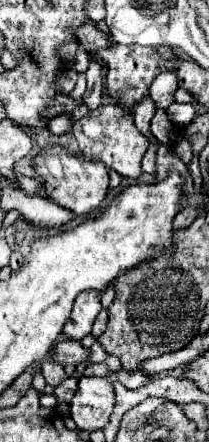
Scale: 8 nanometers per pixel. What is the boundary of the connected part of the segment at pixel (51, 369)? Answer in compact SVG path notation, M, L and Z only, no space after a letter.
M45 360L45 362L43 362L41 374L45 376L45 380L47 380L49 386L59 386L63 380L67 380L65 370L63 370L59 364L55 364L53 360Z

